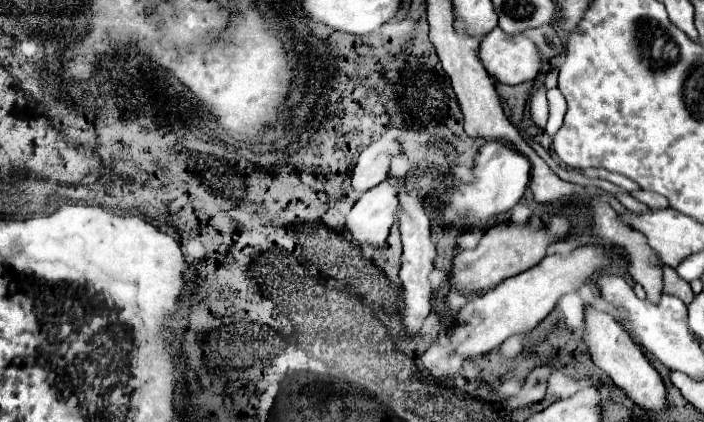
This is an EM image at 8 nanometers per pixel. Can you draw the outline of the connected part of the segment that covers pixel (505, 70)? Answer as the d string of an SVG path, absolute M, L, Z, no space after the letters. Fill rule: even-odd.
M496 27L488 35L484 35L484 39L478 47L478 59L484 63L486 73L504 85L518 85L524 81L532 81L542 69L542 61L538 57L536 45L530 39L526 39L522 33L508 35L500 27Z

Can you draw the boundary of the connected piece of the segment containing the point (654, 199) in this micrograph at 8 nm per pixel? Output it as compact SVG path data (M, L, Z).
M634 191L632 197L636 197L638 201L642 201L644 205L652 207L652 209L666 209L668 207L668 201L662 197L662 195L656 195L656 193L648 193L648 191Z

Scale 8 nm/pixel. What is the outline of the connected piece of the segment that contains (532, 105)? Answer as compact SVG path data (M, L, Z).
M542 84L537 89L534 89L530 93L530 97L528 97L530 118L539 128L545 128L549 113L546 92L547 89Z

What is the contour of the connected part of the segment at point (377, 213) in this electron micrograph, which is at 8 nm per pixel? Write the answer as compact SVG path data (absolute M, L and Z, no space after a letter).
M390 183L368 189L346 215L344 231L356 241L378 247L386 243L388 229L396 217L396 187Z

